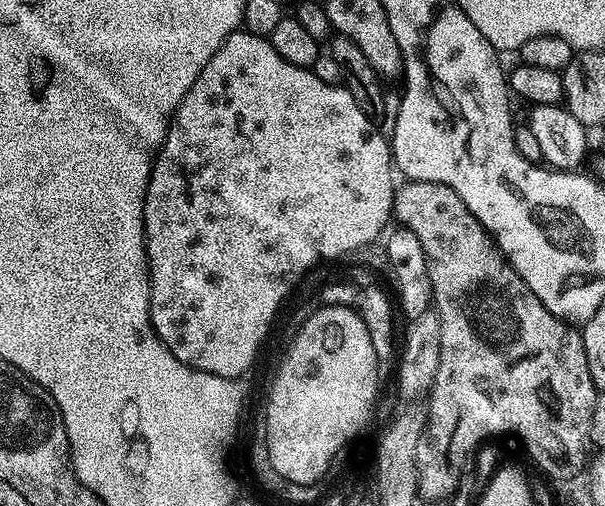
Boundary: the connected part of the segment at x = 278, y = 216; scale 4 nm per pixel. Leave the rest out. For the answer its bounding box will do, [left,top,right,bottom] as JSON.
[143,29,395,380]

